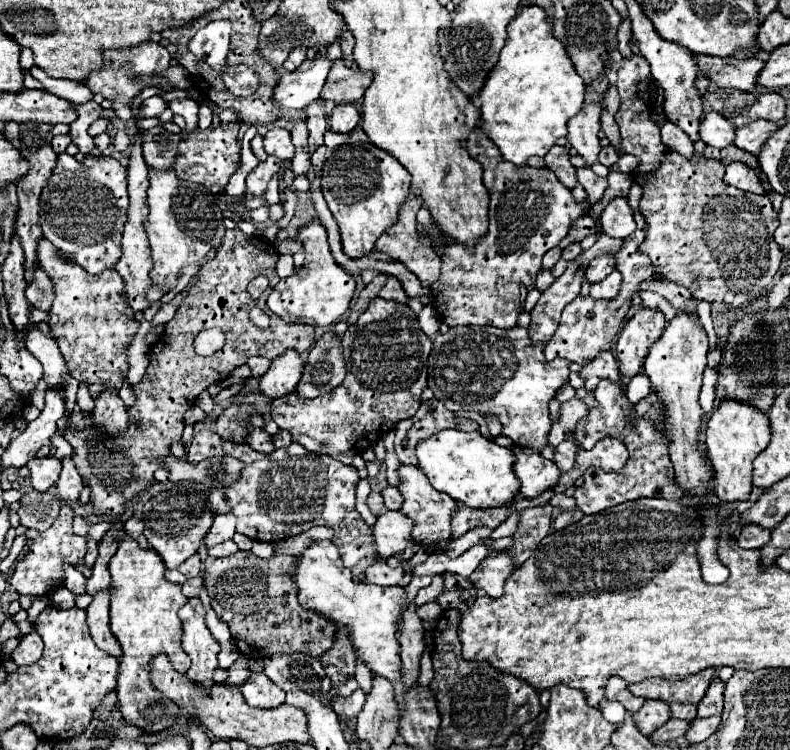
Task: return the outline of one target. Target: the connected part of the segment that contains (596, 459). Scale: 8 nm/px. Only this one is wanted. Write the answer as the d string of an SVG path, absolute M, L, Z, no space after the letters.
M603 438L593 450L585 452L579 448L575 468L571 468L567 474L561 474L561 480L557 484L557 492L565 492L573 486L573 482L589 468L589 466L601 466L603 470L621 470L627 462L627 448L617 438Z

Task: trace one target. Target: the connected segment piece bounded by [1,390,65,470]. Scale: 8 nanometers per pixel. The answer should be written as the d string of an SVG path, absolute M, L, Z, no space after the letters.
M47 390L45 396L45 408L41 410L39 418L29 422L27 430L21 432L17 438L11 440L7 450L1 456L1 470L5 468L23 468L41 446L49 446L51 434L57 432L57 418L65 414L65 402L61 402L61 394L53 394L53 390Z

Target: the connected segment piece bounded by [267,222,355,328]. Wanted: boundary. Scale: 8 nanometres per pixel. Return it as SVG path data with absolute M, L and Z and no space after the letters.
M311 222L309 226L301 228L295 240L305 246L305 266L301 272L279 280L279 284L267 298L267 306L285 322L301 322L309 326L327 328L347 312L355 292L355 278L341 266L337 266L327 244L327 232L321 222Z

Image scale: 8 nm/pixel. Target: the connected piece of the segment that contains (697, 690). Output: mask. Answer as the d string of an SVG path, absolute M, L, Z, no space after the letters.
M705 668L693 676L687 676L683 680L661 680L661 678L647 678L637 684L629 684L629 692L641 698L653 698L663 702L693 702L697 704L707 686L711 684L715 676L715 668Z

